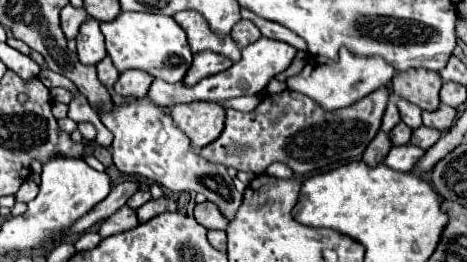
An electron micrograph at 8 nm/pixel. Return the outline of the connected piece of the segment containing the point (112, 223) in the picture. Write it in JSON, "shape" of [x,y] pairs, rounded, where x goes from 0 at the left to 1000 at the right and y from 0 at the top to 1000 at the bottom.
{"shape":[[[266,782],[261,798],[253,798],[240,828],[231,828],[218,859],[214,859],[214,905],[236,905],[236,897],[248,897],[248,889],[261,889],[261,882],[274,882],[283,866],[296,859],[296,828],[291,828],[291,805],[278,798],[274,782]]]}

